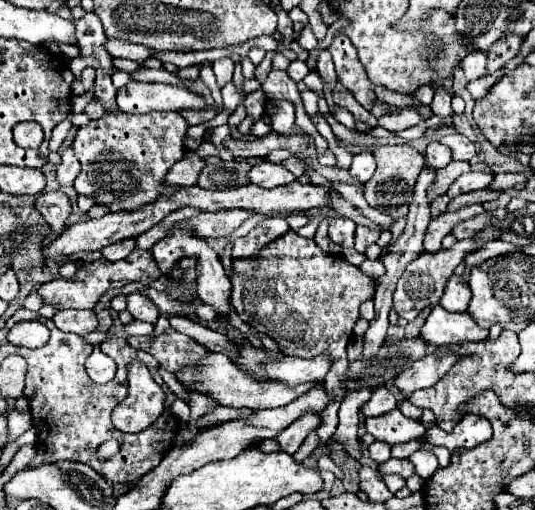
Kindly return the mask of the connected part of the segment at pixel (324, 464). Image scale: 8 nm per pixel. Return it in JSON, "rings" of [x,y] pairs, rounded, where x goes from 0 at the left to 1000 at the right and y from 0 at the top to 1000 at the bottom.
{"rings":[[[609,890],[596,898],[593,914],[598,924],[619,924],[636,941],[641,937],[641,929],[634,916],[628,914],[621,900]]]}

